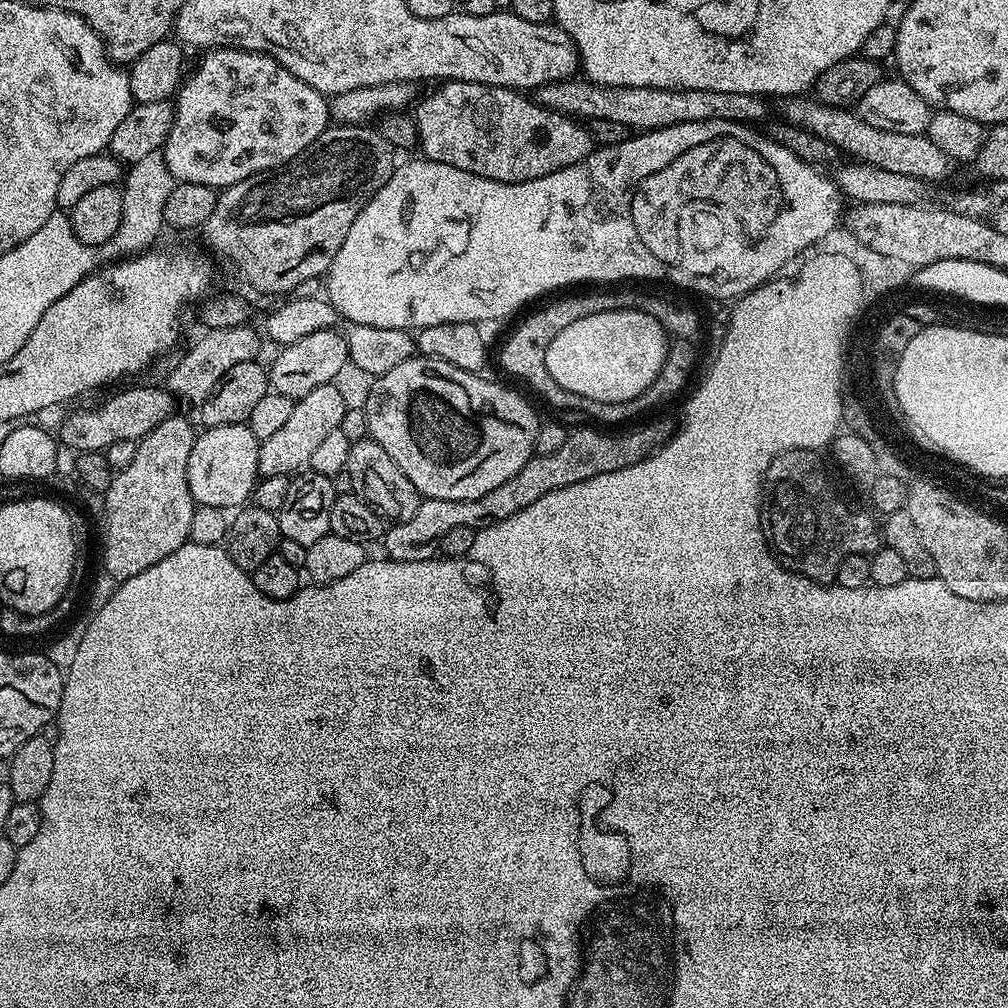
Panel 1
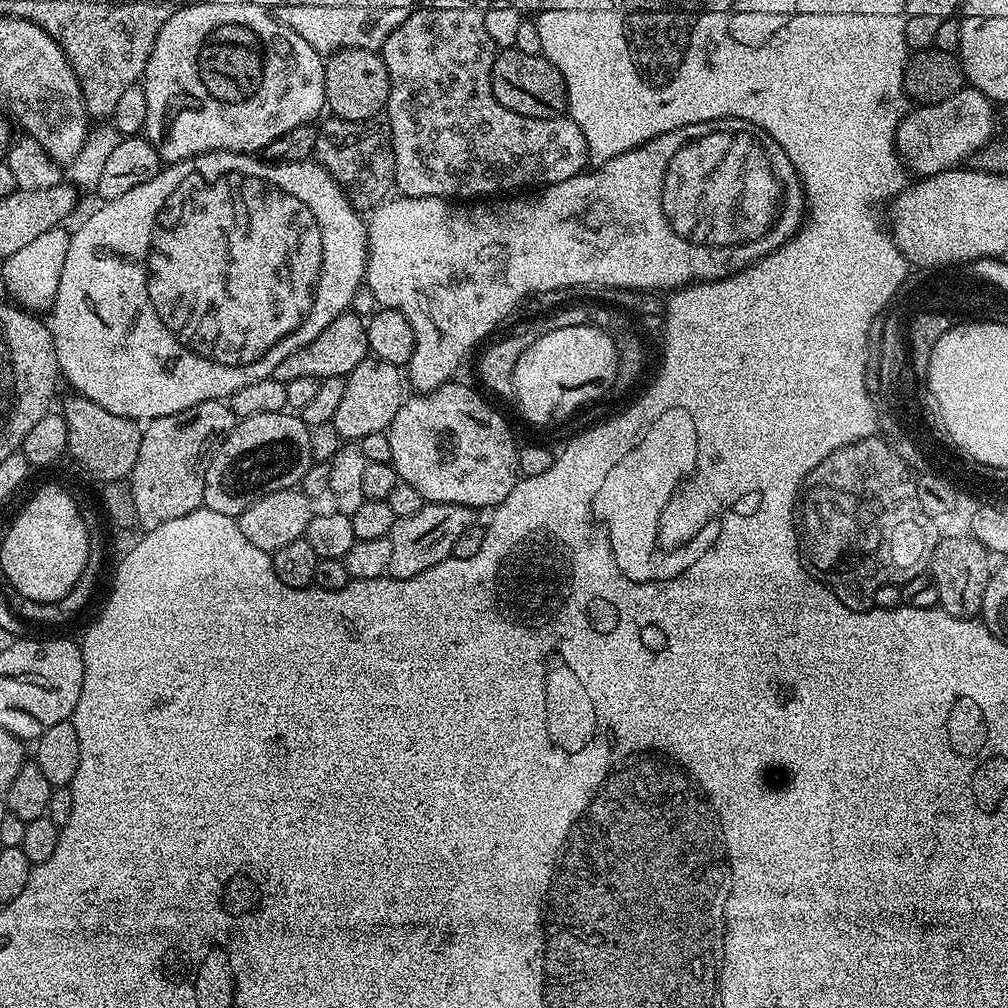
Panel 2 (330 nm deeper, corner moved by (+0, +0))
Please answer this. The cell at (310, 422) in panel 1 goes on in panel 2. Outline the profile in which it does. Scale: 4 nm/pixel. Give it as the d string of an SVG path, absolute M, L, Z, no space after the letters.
M375 358L363 360L354 366L352 373L346 377L346 391L332 419L341 441L359 442L366 438L366 434L387 432L390 422L394 422L394 414L398 414L406 399L406 380L400 377L400 372L397 365Z

